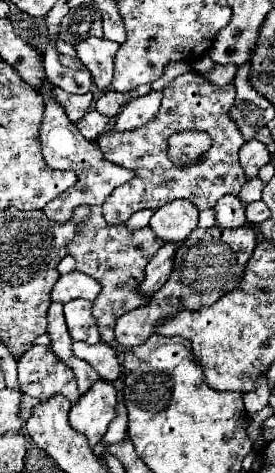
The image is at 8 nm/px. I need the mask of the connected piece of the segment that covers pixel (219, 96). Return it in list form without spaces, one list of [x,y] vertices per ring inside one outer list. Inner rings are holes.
[[[186,72],[174,78],[164,88],[160,112],[146,126],[124,130],[124,132],[118,132],[114,128],[106,130],[98,138],[98,146],[104,158],[136,172],[136,178],[114,188],[114,192],[104,202],[106,222],[124,224],[134,212],[146,208],[158,210],[172,200],[190,200],[198,210],[206,210],[206,208],[214,208],[216,202],[226,194],[238,196],[240,188],[246,182],[246,174],[238,162],[238,150],[246,140],[242,138],[242,132],[238,130],[236,122],[230,118],[234,98],[236,98],[236,90],[232,84],[214,86],[208,80],[204,80],[202,74]],[[188,128],[208,132],[214,144],[204,154],[202,162],[188,168],[176,168],[168,160],[168,152],[166,152],[168,136]]]

